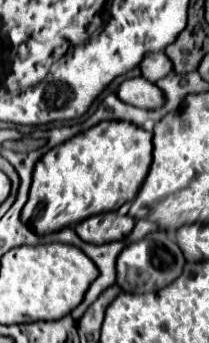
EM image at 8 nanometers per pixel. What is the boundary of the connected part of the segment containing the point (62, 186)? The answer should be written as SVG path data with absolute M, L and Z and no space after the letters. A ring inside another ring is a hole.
M102 121L50 149L34 167L22 223L36 235L56 233L104 211L116 211L136 197L152 161L152 133L126 121Z

